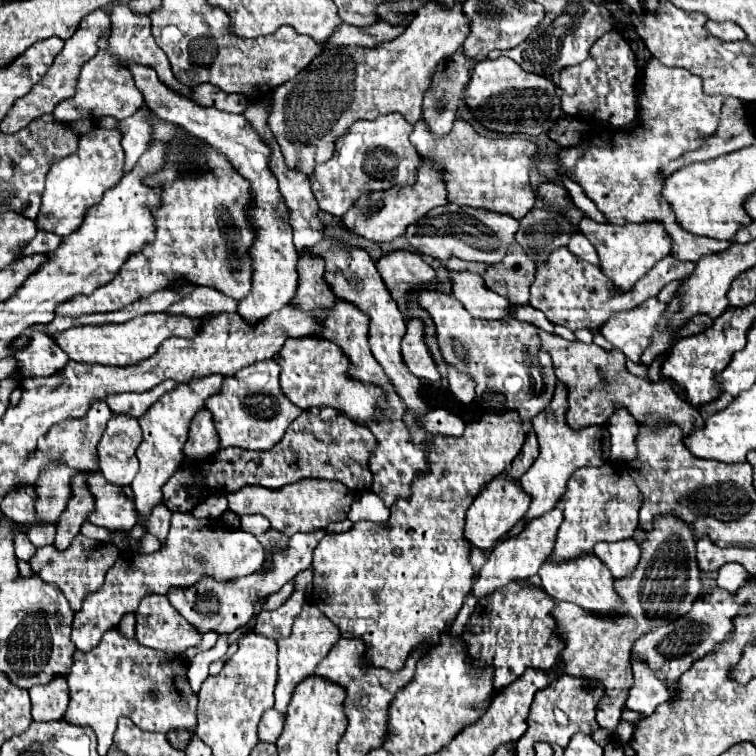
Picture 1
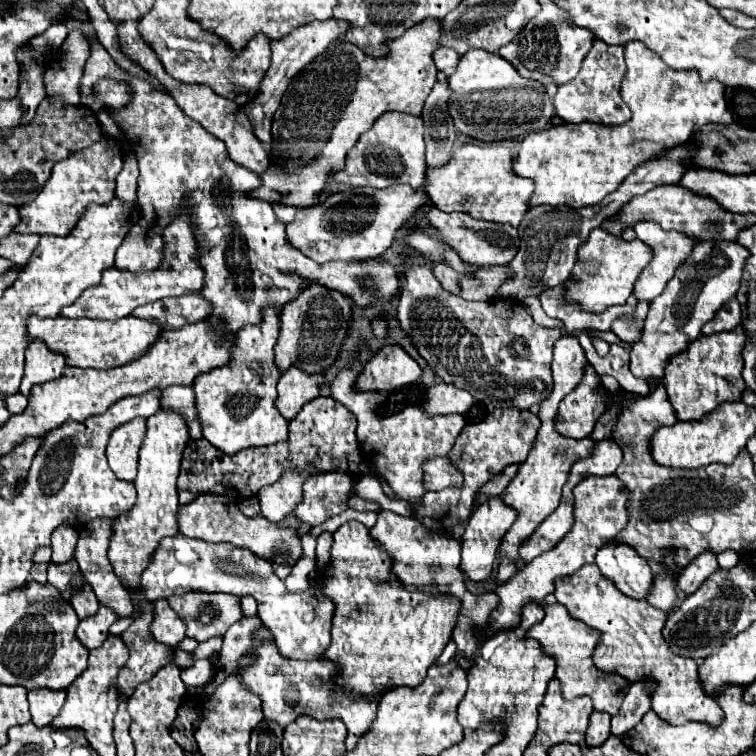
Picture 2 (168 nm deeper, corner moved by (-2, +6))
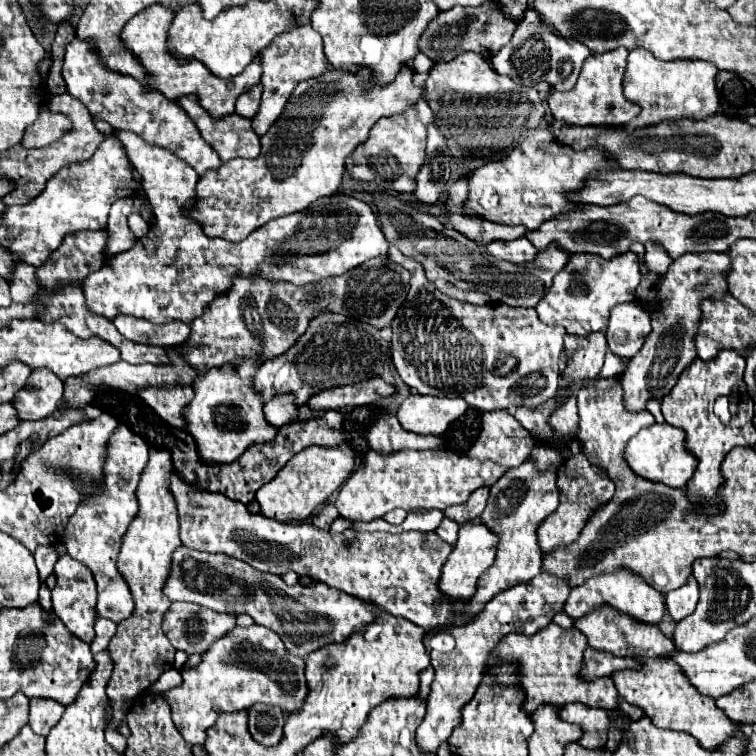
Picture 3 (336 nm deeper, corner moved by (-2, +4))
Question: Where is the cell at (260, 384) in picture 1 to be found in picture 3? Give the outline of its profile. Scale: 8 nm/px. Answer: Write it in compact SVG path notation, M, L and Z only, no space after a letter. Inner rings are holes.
M238 358L220 368L210 368L202 376L196 376L192 384L196 396L184 410L184 418L188 420L188 432L192 432L204 462L228 464L236 460L248 446L276 438L278 428L264 420L262 396L252 386L260 366L262 362L258 358Z

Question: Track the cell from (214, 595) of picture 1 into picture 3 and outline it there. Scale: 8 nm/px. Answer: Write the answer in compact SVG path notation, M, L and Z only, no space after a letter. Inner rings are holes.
M172 602L170 608L164 614L162 630L166 638L172 642L176 650L184 650L186 654L204 654L216 640L228 634L236 626L236 616L234 614L222 614L214 612L210 608L190 604L190 602Z

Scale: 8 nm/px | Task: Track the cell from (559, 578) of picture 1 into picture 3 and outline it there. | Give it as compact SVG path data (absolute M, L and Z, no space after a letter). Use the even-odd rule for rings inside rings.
M602 604L600 608L590 610L586 616L574 620L574 628L578 628L592 648L598 652L612 652L622 658L638 658L642 664L634 670L618 670L612 674L618 694L644 710L644 714L652 720L654 726L666 730L682 730L692 734L704 748L716 748L722 740L728 740L734 732L734 722L728 720L724 712L716 706L716 702L708 696L702 696L680 670L680 666L666 654L674 652L672 640L668 640L660 626L646 624L634 620L628 614L618 612L616 608Z

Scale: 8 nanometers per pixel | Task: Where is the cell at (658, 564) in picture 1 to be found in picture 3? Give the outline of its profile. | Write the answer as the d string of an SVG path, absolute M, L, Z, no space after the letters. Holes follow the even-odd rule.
M552 622L532 636L526 634L504 636L496 646L496 650L492 652L492 660L488 660L488 666L496 664L496 660L518 660L520 674L524 676L522 686L526 692L526 702L524 702L526 712L534 712L540 704L564 706L570 702L580 702L612 712L618 704L618 692L614 682L608 676L588 680L580 674L586 648L588 648L588 640L584 636L578 636L574 630L564 630ZM564 646L568 646L568 652L564 652ZM576 646L582 648L582 652L570 652L576 650Z

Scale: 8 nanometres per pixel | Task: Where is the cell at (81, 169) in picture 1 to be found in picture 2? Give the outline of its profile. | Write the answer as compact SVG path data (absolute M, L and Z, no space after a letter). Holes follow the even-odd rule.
M102 136L100 142L72 154L68 160L58 162L54 166L52 176L44 184L42 192L32 202L28 202L28 206L18 206L20 208L20 226L16 226L18 234L66 236L82 218L90 202L108 204L114 198L116 174L122 170L124 164L118 140Z

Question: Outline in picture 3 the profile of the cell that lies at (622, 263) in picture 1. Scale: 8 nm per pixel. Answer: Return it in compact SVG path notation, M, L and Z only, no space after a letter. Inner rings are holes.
M624 252L606 260L598 254L576 254L556 274L548 294L536 304L536 312L544 324L562 324L566 332L586 336L596 330L606 330L610 310L616 304L632 302L634 290L640 284L640 264L634 252Z

